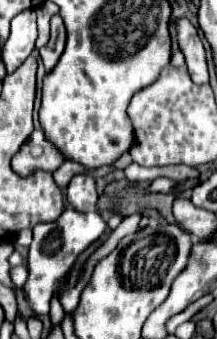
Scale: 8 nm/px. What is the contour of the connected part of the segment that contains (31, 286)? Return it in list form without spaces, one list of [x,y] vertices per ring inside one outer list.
[[[66,208],[58,220],[38,224],[38,226],[34,226],[32,232],[34,232],[34,238],[32,238],[32,244],[28,250],[28,258],[26,258],[28,280],[22,286],[22,290],[24,290],[24,296],[28,298],[30,310],[34,314],[42,316],[42,314],[50,312],[50,302],[58,290],[58,282],[68,276],[68,272],[72,270],[78,256],[92,242],[96,242],[98,238],[104,236],[106,222],[102,220],[102,216],[96,210],[82,214],[82,212],[76,212],[74,208]]]

